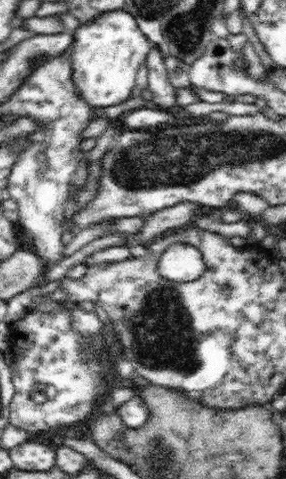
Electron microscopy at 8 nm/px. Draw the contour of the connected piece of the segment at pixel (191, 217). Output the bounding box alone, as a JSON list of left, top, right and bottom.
[126,202,208,245]

